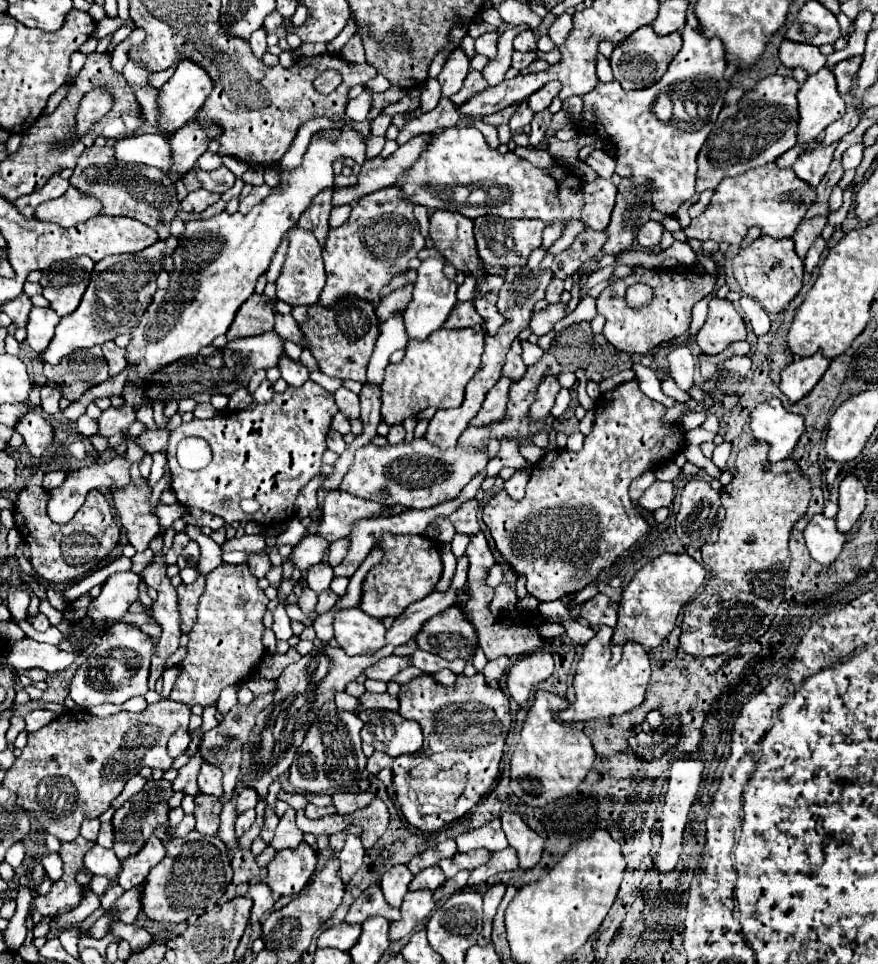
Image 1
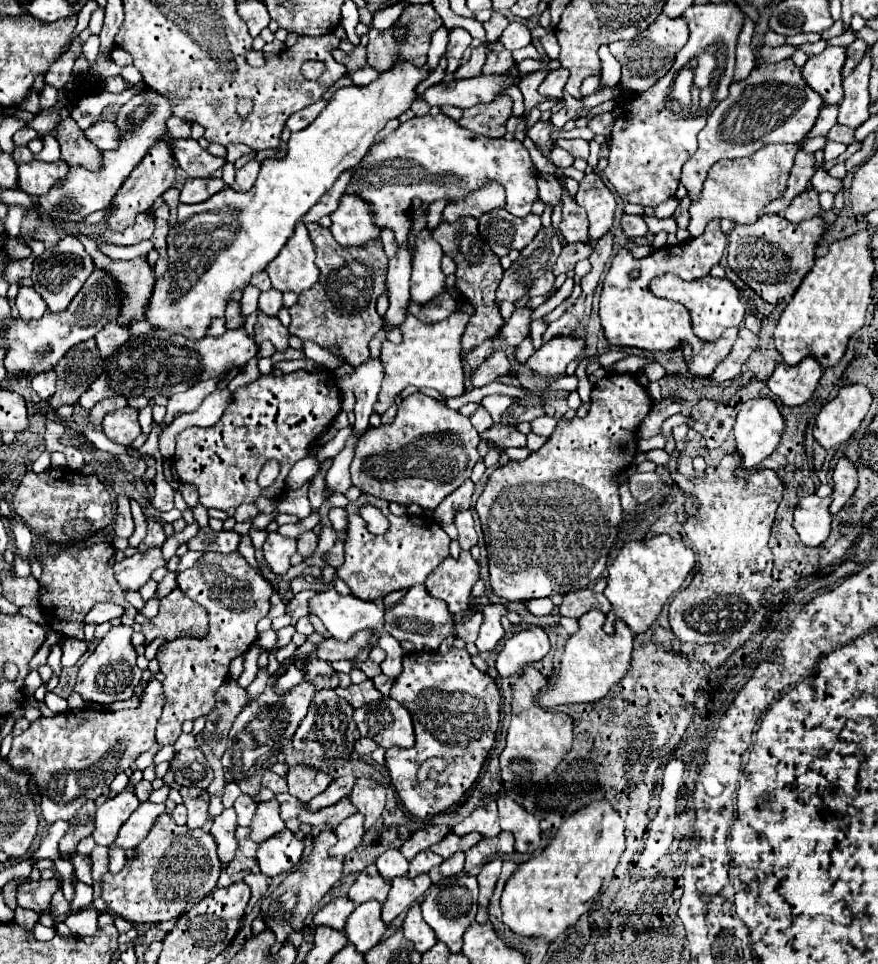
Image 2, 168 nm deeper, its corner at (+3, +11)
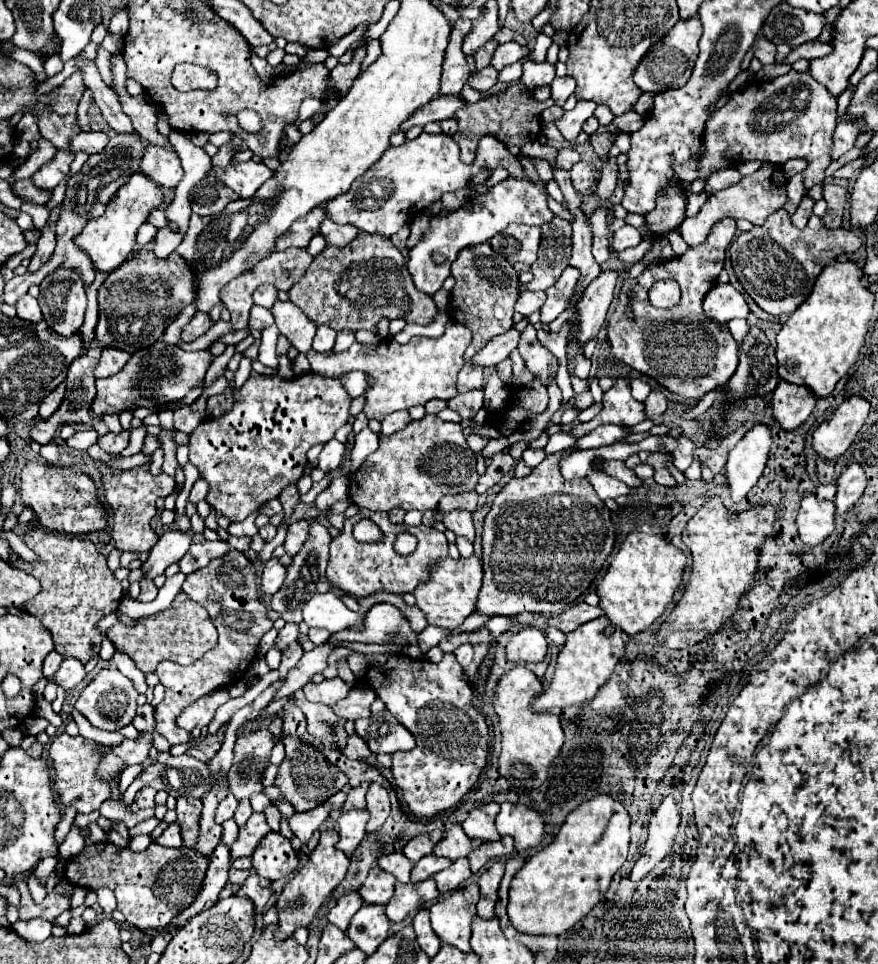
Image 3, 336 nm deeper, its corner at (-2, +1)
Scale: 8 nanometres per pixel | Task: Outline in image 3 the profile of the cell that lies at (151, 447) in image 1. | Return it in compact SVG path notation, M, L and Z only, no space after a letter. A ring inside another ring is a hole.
M122 430L120 434L104 434L98 438L98 444L100 448L104 448L106 452L112 452L112 454L120 454L126 446L128 446L128 440L130 440L130 430Z

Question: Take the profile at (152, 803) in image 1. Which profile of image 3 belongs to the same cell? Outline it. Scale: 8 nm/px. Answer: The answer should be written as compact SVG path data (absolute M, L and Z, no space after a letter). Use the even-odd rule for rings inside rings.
M146 786L136 794L134 802L138 804L138 808L154 808L154 794L156 794L156 790Z

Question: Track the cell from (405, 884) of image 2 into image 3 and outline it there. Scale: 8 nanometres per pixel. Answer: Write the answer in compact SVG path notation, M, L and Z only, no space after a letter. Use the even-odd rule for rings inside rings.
M426 880L426 882L418 882L418 884L396 884L396 894L394 898L386 904L386 916L390 922L394 924L400 924L406 916L414 914L424 902L430 902L430 900L436 900L440 894L438 894L438 888L432 880Z

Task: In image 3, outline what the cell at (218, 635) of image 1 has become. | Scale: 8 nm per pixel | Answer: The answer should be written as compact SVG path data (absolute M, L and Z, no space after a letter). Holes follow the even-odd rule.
M230 550L224 558L212 560L206 568L196 570L186 576L186 582L182 586L182 592L186 592L194 602L204 606L218 630L218 646L206 652L200 660L196 660L190 666L182 666L176 662L160 662L156 668L156 676L166 686L164 700L156 706L156 732L162 734L170 744L186 744L190 742L190 732L178 730L174 726L174 718L190 706L190 702L196 702L198 698L218 690L232 686L234 680L240 680L246 668L252 664L258 652L260 638L272 628L272 620L266 616L268 608L262 602L258 594L258 574L254 564L238 550Z

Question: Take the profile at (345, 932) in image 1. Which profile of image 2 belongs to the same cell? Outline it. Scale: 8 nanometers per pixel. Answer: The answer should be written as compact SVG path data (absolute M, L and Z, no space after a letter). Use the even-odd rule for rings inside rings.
M343 896L343 898L335 898L331 900L327 906L323 906L315 916L313 916L313 922L317 926L331 926L335 930L343 930L345 928L345 922L349 918L349 914L355 910L355 904Z

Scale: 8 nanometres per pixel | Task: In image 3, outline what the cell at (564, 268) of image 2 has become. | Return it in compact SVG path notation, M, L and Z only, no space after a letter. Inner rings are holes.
M568 266L558 278L558 282L546 290L548 298L540 310L544 324L550 324L566 310L568 298L574 294L574 286L578 284L578 278L580 278L580 270L574 266Z

